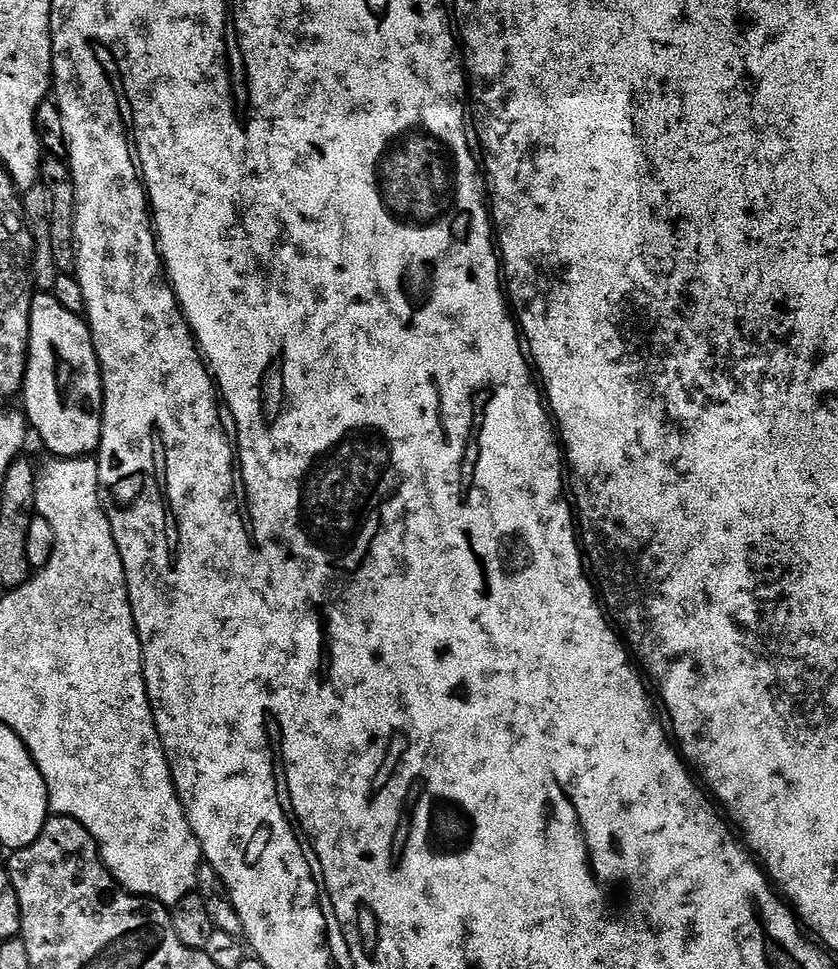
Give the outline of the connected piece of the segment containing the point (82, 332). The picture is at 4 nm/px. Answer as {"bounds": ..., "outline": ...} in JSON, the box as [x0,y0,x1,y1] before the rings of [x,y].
{"bounds":[22,294,104,458],"outline":[[[36,294],[32,298],[32,313],[30,314],[30,338],[28,339],[28,369],[24,379],[24,390],[22,393],[23,411],[27,415],[29,425],[40,435],[40,440],[52,451],[51,455],[56,458],[84,458],[95,453],[100,446],[100,435],[102,434],[102,418],[104,417],[104,380],[100,376],[100,363],[96,357],[96,347],[92,344],[92,333],[88,331],[87,323],[80,320],[68,308],[63,308],[56,301],[57,297],[52,294]]]}

